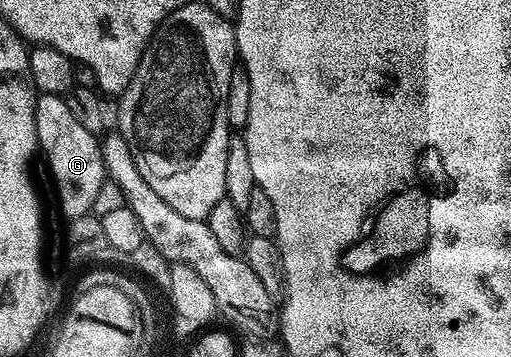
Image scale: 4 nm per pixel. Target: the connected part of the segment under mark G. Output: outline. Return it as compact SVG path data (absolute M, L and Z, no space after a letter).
M40 94L35 101L35 124L37 125L38 150L47 158L51 179L55 182L55 195L63 210L64 220L70 221L90 215L96 194L108 178L107 167L103 163L103 149L97 135L85 129L73 117L64 96Z

